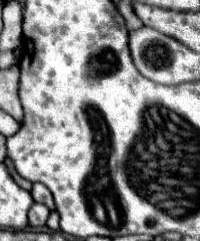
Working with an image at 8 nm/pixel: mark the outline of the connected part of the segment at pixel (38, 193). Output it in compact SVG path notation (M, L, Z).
M34 183L34 187L32 187L32 197L34 197L34 201L38 201L38 203L44 203L50 211L54 211L54 199L52 199L52 193L44 187L44 185L40 185L40 183Z

